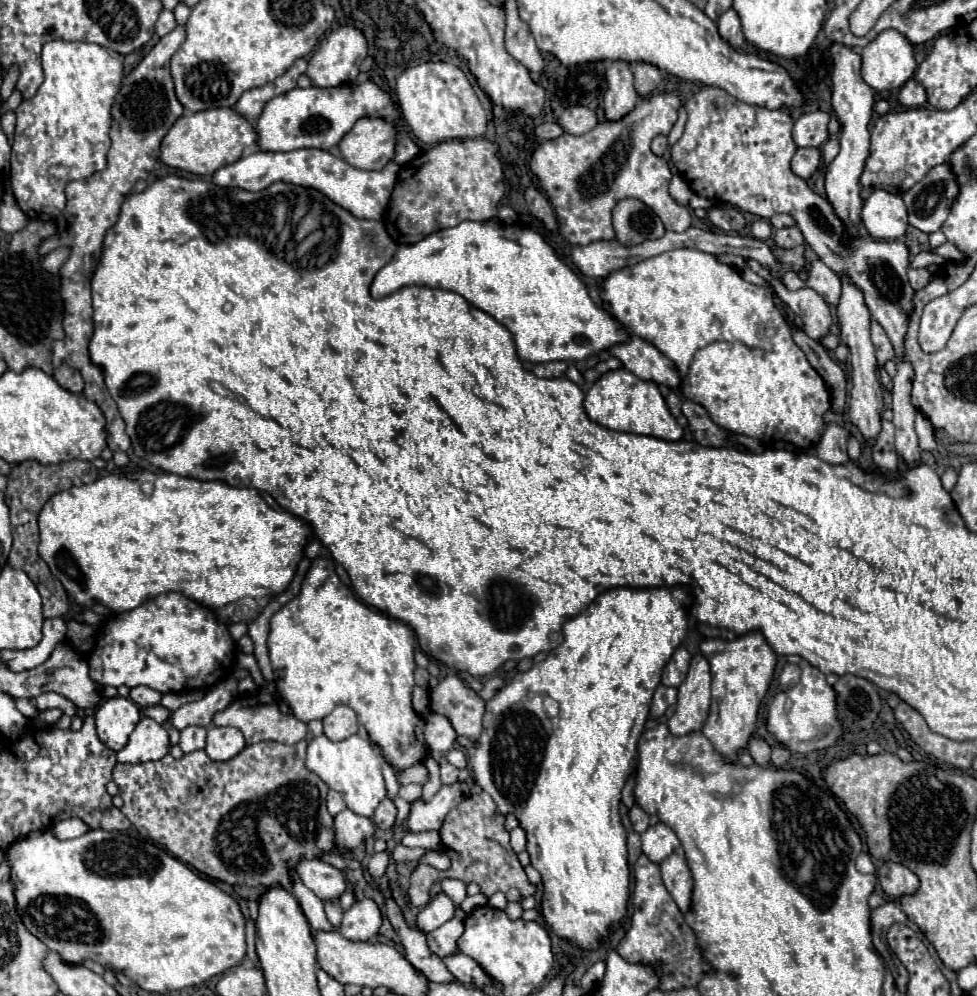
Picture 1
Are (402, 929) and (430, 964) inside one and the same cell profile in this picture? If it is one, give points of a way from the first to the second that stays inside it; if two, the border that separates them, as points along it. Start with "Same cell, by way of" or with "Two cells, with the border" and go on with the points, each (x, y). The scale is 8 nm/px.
Same cell, by way of (421, 965)

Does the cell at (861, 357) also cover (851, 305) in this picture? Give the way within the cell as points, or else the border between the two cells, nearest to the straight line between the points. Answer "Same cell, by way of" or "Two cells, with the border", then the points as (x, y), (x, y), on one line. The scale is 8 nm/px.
Same cell, by way of (863, 356)

